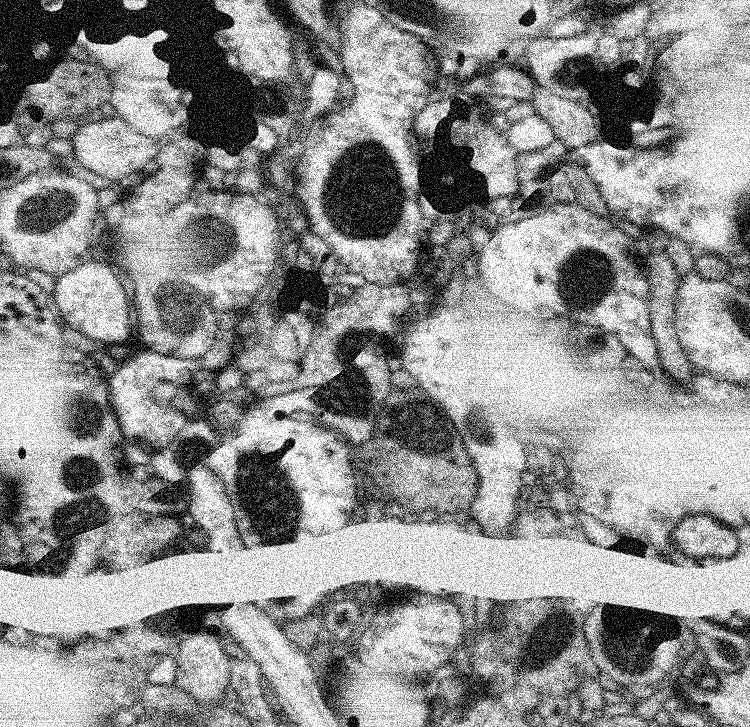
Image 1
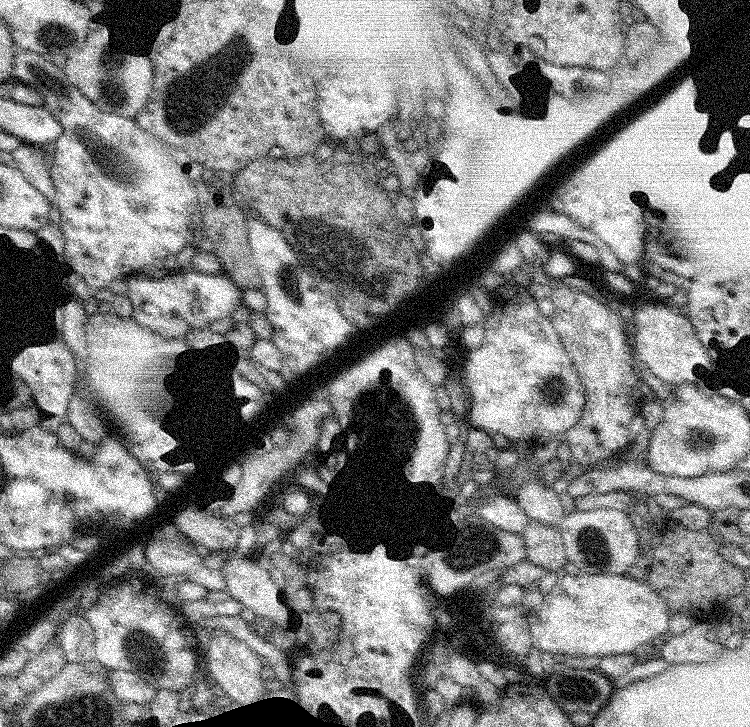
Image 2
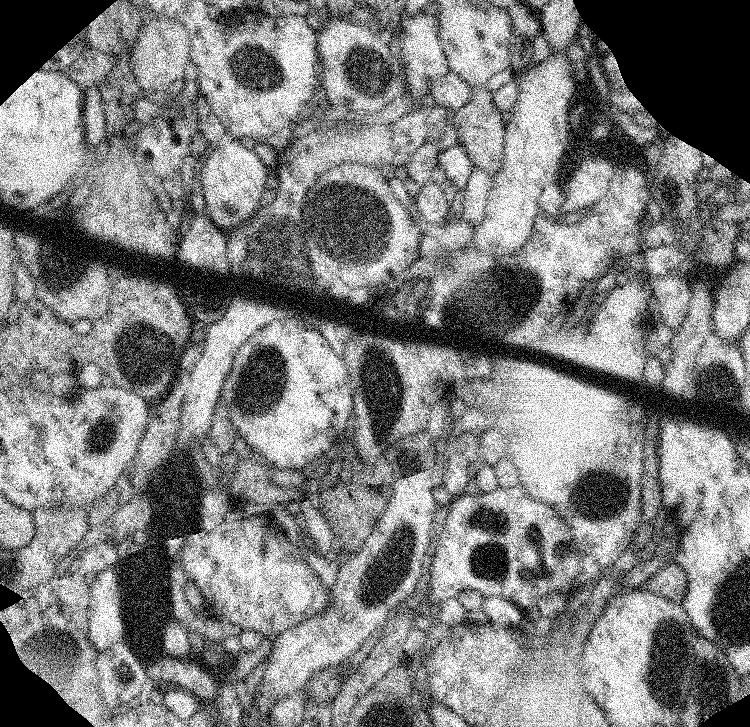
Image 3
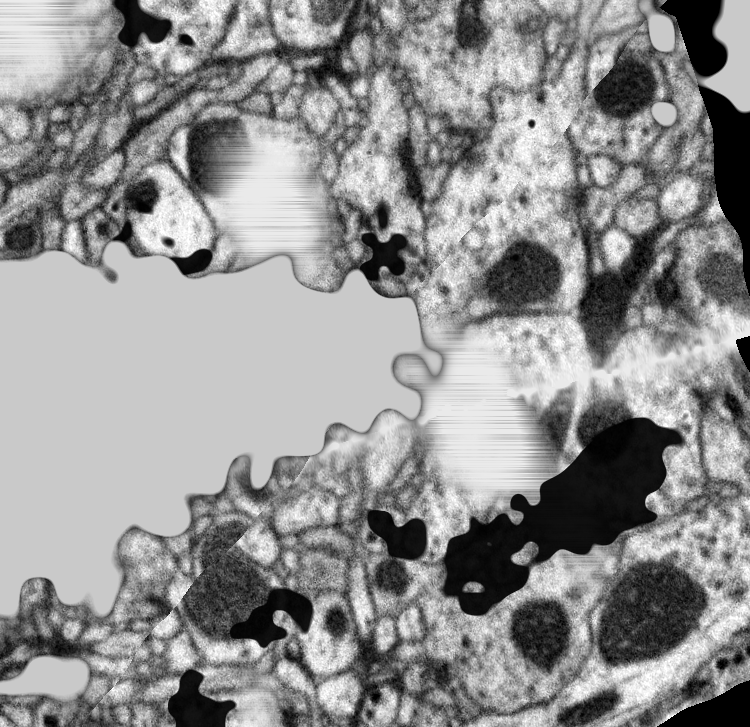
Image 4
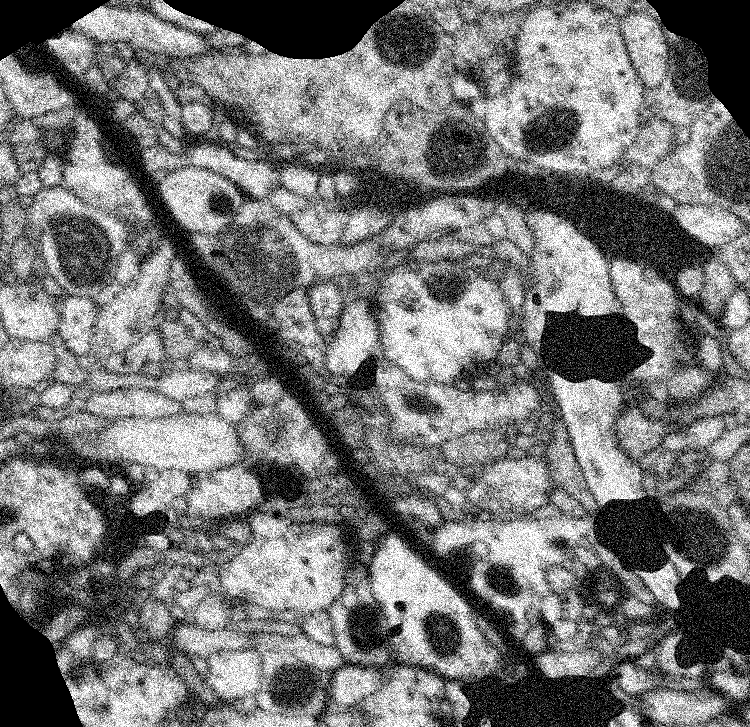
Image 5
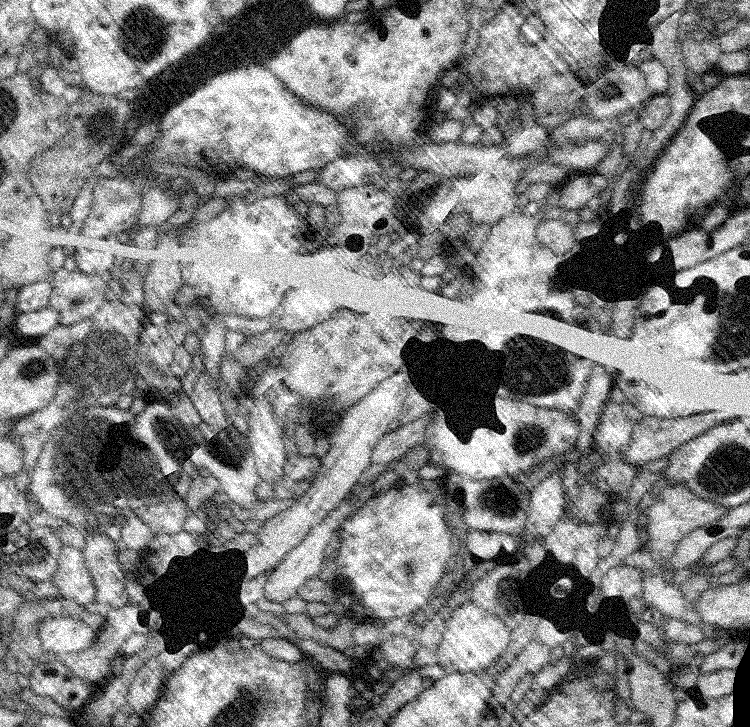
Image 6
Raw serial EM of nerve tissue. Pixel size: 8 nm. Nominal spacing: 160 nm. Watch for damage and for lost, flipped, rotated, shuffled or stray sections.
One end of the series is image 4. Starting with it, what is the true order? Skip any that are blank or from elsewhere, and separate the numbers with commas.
4, 6, 5, 3, 1, 2

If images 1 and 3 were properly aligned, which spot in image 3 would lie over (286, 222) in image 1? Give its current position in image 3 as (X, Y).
(412, 273)

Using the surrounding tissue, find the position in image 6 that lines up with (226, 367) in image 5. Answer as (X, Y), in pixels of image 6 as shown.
(198, 502)

